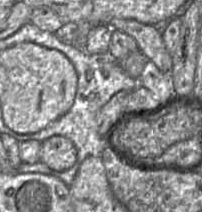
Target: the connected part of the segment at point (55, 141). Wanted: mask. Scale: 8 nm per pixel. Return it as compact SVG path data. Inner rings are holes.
M52 136L41 142L40 161L54 171L64 171L76 163L77 150L68 138Z

